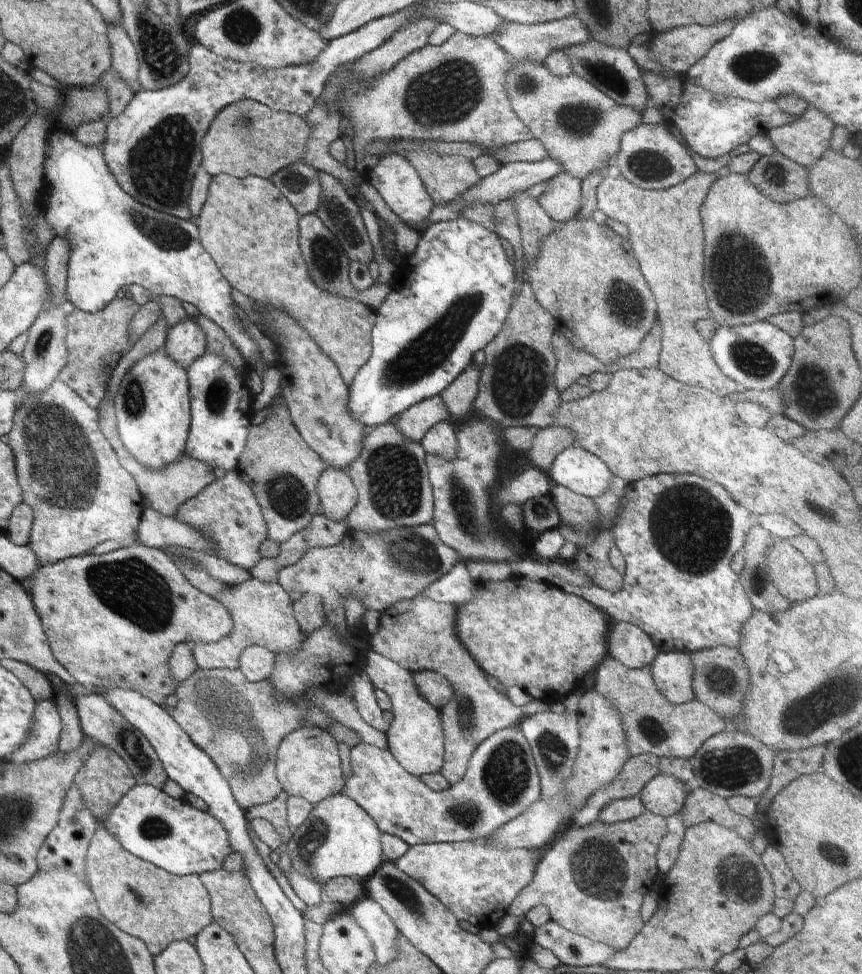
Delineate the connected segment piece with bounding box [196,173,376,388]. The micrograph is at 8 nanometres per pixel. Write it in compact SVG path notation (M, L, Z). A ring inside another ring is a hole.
M222 173L213 175L196 225L204 250L214 259L215 265L230 286L248 294L255 302L270 303L272 307L284 309L287 315L296 319L309 332L321 351L336 363L349 388L358 370L368 362L372 354L370 331L375 323L376 312L356 299L342 298L317 287L309 275L309 268L304 262L298 242L299 217L296 209L270 179L257 176L239 179Z

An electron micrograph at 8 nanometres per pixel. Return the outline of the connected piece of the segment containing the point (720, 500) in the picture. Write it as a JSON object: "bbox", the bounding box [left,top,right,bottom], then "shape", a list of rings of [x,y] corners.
{"bbox":[552,473,757,654],"shape":[[[660,473],[654,476],[644,477],[633,483],[627,484],[627,491],[623,499],[619,502],[620,511],[612,520],[615,550],[622,553],[626,563],[626,572],[623,576],[623,587],[612,594],[604,589],[598,588],[596,585],[582,585],[578,586],[560,579],[554,579],[552,584],[564,589],[564,592],[578,595],[597,606],[601,611],[605,612],[609,619],[613,619],[615,623],[632,623],[639,626],[655,643],[656,648],[660,653],[667,653],[670,651],[688,652],[689,654],[699,652],[704,649],[714,648],[724,645],[730,648],[737,649],[742,638],[742,629],[744,623],[752,616],[752,603],[749,601],[747,592],[743,589],[740,582],[739,574],[730,567],[730,561],[734,558],[734,554],[738,554],[745,545],[745,536],[747,532],[757,522],[754,520],[754,515],[737,500],[733,499],[731,492],[728,492],[723,486],[720,486],[714,481],[703,479],[702,477],[691,475],[688,473]]]}

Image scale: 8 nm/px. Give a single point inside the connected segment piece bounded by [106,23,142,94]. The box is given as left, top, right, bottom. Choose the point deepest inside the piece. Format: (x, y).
(124, 60)

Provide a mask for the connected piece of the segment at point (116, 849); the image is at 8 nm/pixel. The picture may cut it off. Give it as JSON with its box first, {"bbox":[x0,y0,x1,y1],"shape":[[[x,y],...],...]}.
{"bbox":[86,826,213,956],"shape":[[[98,826],[91,838],[86,868],[88,884],[100,912],[126,934],[143,940],[153,956],[159,955],[171,942],[186,941],[189,936],[196,936],[213,923],[211,898],[199,875],[173,875],[154,863],[138,858],[128,852],[104,826]]]}

